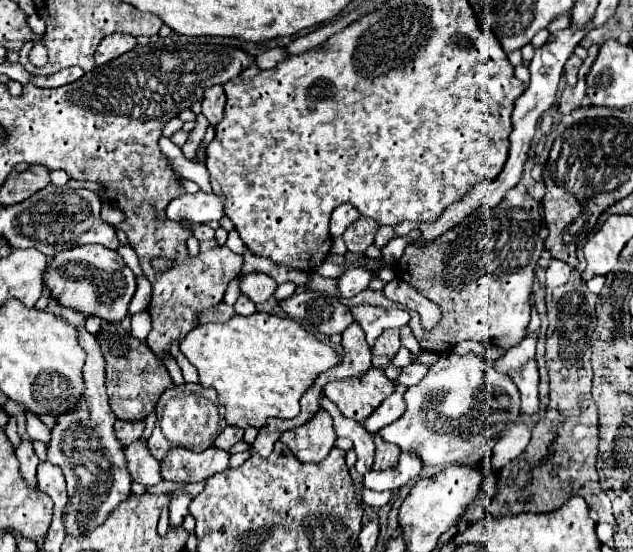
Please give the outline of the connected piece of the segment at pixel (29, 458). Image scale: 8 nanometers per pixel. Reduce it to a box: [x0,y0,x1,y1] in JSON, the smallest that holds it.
[16,441,38,489]

